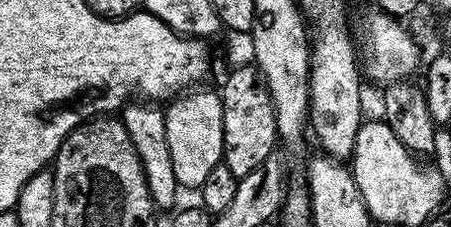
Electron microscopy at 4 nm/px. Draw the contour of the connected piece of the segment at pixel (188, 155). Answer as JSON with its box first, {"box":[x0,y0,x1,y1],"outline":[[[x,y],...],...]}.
{"box":[165,89,223,189],"outline":[[[203,89],[180,94],[165,107],[165,133],[169,137],[173,174],[183,189],[199,189],[205,177],[223,161],[223,100],[218,90],[199,90]]]}

